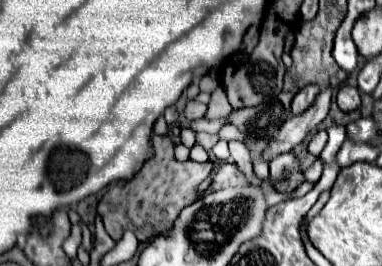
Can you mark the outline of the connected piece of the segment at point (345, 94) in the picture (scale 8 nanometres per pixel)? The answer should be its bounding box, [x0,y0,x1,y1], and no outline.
[337,86,361,112]

